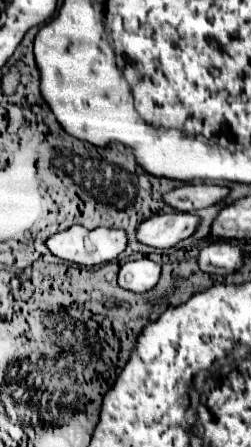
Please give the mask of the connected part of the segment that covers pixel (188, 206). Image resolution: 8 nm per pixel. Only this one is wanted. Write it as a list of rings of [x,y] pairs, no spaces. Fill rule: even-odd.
[[[184,184],[180,188],[174,188],[172,192],[164,194],[166,204],[180,212],[192,212],[200,208],[208,208],[212,204],[222,202],[230,190],[220,184]]]

